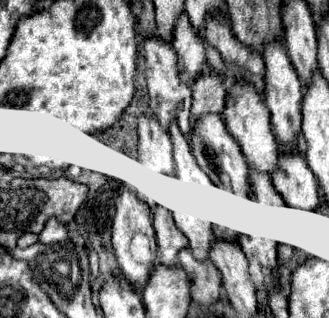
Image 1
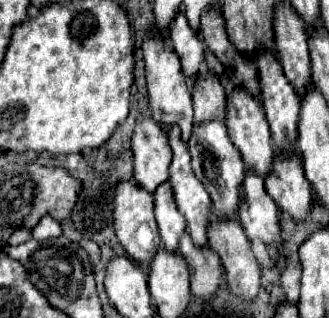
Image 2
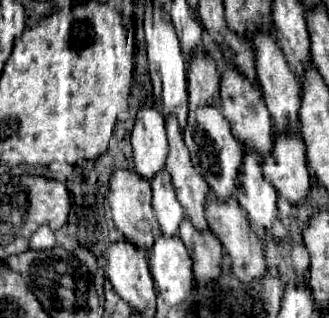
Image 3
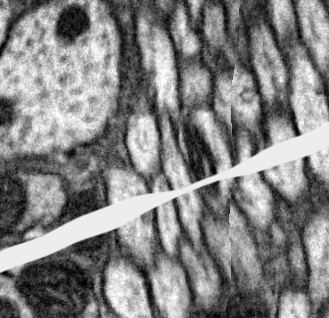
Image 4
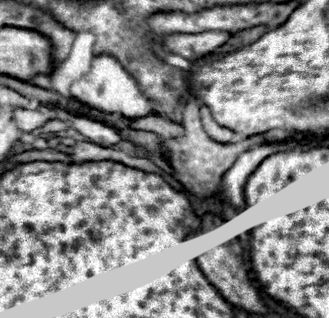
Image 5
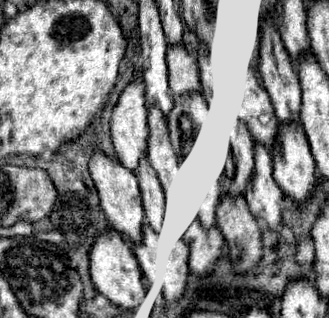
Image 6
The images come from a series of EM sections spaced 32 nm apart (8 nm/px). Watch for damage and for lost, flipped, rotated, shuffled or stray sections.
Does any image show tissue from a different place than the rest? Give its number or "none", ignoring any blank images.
5

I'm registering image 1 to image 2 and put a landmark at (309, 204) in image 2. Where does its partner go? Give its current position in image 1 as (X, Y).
(314, 194)

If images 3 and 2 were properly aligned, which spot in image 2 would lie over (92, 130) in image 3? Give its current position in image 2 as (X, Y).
(94, 116)

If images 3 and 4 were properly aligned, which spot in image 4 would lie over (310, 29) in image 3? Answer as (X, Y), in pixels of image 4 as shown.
(300, 13)

